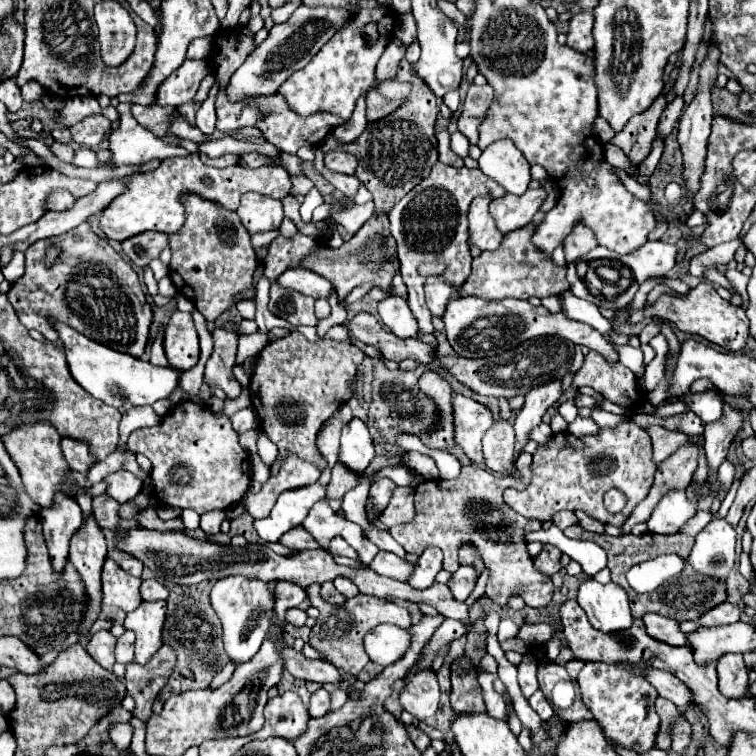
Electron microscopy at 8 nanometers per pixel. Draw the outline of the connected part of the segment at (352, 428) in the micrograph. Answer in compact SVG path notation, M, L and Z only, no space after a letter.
M353 418L343 426L339 460L345 462L349 470L363 474L373 456L375 456L375 450L373 450L373 442L367 426L359 418Z

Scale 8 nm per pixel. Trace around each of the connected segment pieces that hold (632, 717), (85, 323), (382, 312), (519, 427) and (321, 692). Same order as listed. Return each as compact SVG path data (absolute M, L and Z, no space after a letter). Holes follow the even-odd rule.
M647 660L635 664L605 664L605 662L587 662L577 676L577 684L583 696L585 706L593 718L603 728L605 736L619 748L635 750L643 754L655 746L661 718L655 712L657 690L647 680L647 670L653 666Z
M89 222L79 224L77 228L65 232L65 236L37 240L33 246L25 252L25 274L13 282L11 290L7 292L9 302L13 304L17 318L25 328L39 330L47 340L59 340L59 334L55 330L55 322L67 324L81 332L83 336L93 338L95 342L101 342L117 352L127 352L133 356L141 356L149 338L149 326L151 326L151 308L145 300L145 294L141 290L137 272L109 246L109 242L101 236L97 236ZM49 248L59 250L59 258L47 266L45 254Z
M387 296L377 302L377 314L381 322L399 338L417 336L417 320L407 306L407 300L401 296Z
M549 382L549 386L541 386L541 390L531 390L525 396L525 406L519 410L513 428L517 442L521 446L527 444L529 432L541 424L545 410L561 398L561 382Z
M319 688L311 696L311 702L309 702L309 714L311 714L311 718L325 716L329 712L329 700L331 700L331 694L325 688Z

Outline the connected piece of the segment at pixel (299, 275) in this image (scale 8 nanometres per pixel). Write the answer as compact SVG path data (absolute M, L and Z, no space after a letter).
M303 268L285 270L277 278L277 284L281 288L287 288L287 290L299 290L301 294L307 294L313 298L327 298L331 288L333 288L329 280L321 278L319 274L315 274L311 270L303 270Z

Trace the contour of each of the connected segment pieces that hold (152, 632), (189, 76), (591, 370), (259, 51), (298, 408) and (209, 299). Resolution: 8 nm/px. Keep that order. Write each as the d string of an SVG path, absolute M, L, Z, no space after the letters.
M165 600L141 602L139 608L127 614L123 626L135 632L135 660L145 664L161 646L161 628L165 620Z
M185 60L177 72L173 72L165 82L161 82L155 94L155 104L159 106L181 106L193 100L199 82L213 72L211 60Z
M589 350L583 366L573 376L571 388L579 390L583 386L597 390L617 406L635 410L635 394L639 394L639 390L635 388L639 386L637 376L623 364L611 364L595 350Z
M299 6L293 16L283 22L275 24L269 30L269 36L247 56L247 60L235 70L235 74L229 78L229 84L225 88L225 94L229 102L241 102L245 98L253 96L271 96L277 92L277 88L297 70L301 70L313 54L341 28L341 10L317 10Z
M291 330L285 338L269 342L261 350L255 372L251 376L249 392L251 392L251 404L259 414L261 430L279 448L279 456L269 468L271 476L279 472L279 468L281 468L281 464L283 464L283 460L287 458L289 452L297 454L301 460L315 464L319 470L327 468L327 460L321 456L321 452L315 444L317 432L327 418L331 418L345 402L349 402L353 398L353 384L351 382L355 380L355 374L357 374L363 358L365 358L365 354L351 342L337 342L337 340L331 340L331 338L321 338L319 342L309 342L297 330Z
M187 194L183 198L183 204L187 210L185 226L179 232L169 234L169 276L177 292L193 300L197 310L209 322L215 322L233 304L233 296L255 296L251 292L251 282L257 266L257 256L251 250L251 236L245 234L237 212L229 212L205 198L197 198L195 194Z

